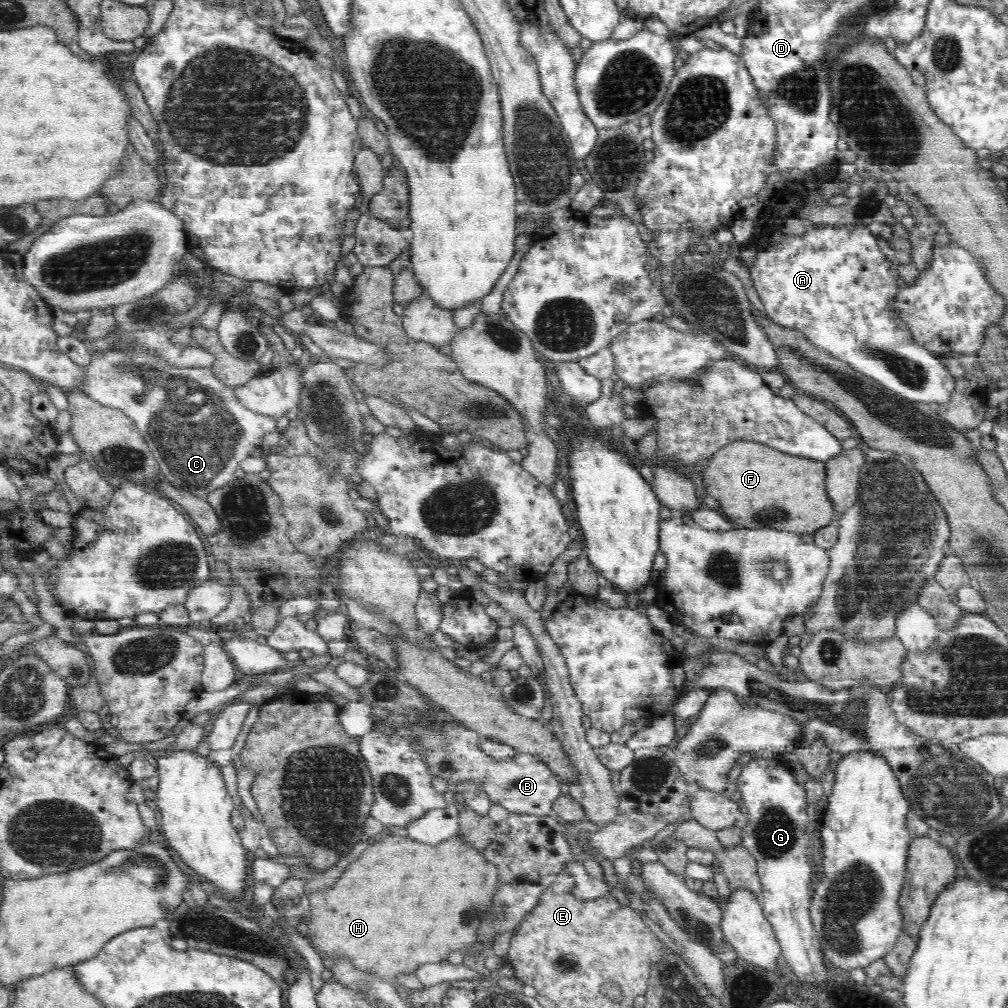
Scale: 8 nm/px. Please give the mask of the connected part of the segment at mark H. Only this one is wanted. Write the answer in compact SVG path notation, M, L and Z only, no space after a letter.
M460 834L449 839L450 840L446 840L446 842L442 842L442 844L438 844L438 846L428 846L428 844L420 844L420 842L412 840L412 838L394 835L383 837L379 842L375 842L370 846L354 864L348 866L348 870L342 874L342 878L334 884L332 890L322 890L322 892L312 892L312 894L308 894L312 920L305 922L303 933L321 954L324 961L329 962L329 964L338 962L338 959L334 959L334 954L336 954L336 958L346 958L347 962L352 960L354 964L351 964L351 968L361 970L361 972L365 972L365 974L369 974L369 976L396 978L399 974L414 973L414 970L420 968L422 964L442 963L450 956L450 952L456 952L456 950L474 944L474 942L477 941L477 933L480 929L479 920L476 916L486 910L486 908L490 908L492 898L494 898L494 892L496 892L498 886L500 886L500 875L498 874L498 868L485 860L483 852L469 846Z

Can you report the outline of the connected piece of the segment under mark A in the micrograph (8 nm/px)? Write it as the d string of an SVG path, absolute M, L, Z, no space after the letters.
M818 225L801 236L784 235L774 243L762 240L756 245L756 255L748 269L766 315L775 324L795 328L813 346L850 364L857 372L866 374L906 401L935 406L946 404L950 399L955 376L936 356L914 345L908 329L888 313L900 280L893 263L880 251L877 237L867 226Z

